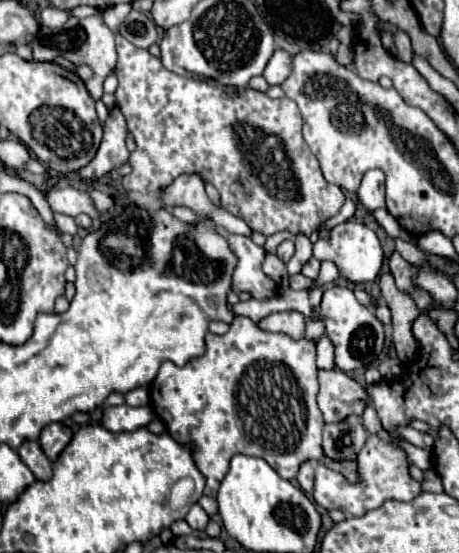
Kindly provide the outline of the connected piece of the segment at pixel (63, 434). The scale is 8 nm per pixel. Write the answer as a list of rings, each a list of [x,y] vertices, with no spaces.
[[[54,422],[42,430],[38,442],[40,442],[44,454],[48,456],[48,460],[54,462],[60,456],[60,450],[64,450],[64,446],[68,446],[70,440],[72,440],[72,430],[64,424]]]

